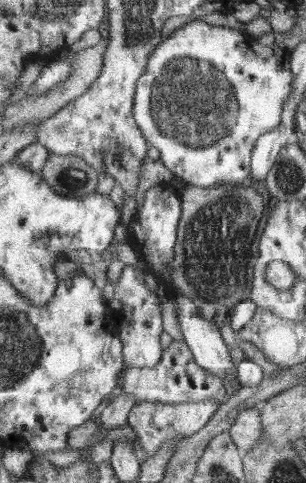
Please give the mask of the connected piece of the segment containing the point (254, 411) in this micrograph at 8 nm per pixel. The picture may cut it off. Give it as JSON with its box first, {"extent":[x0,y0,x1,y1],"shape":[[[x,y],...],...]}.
{"extent":[228,406,262,451],"shape":[[[244,406],[236,421],[228,428],[231,432],[236,445],[243,451],[250,451],[254,449],[254,444],[258,444],[262,440],[262,413],[261,407],[258,406]]]}

